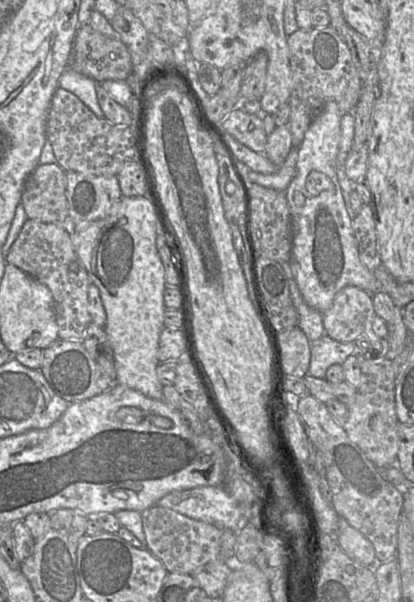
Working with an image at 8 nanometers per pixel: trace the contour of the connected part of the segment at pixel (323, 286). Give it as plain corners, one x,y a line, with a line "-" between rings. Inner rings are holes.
335,101
327,102
297,148
296,173
285,190
292,221
292,276
312,308
325,313
337,293
352,285
375,293
380,290
374,272
361,262
349,214
337,179
337,154
344,113

